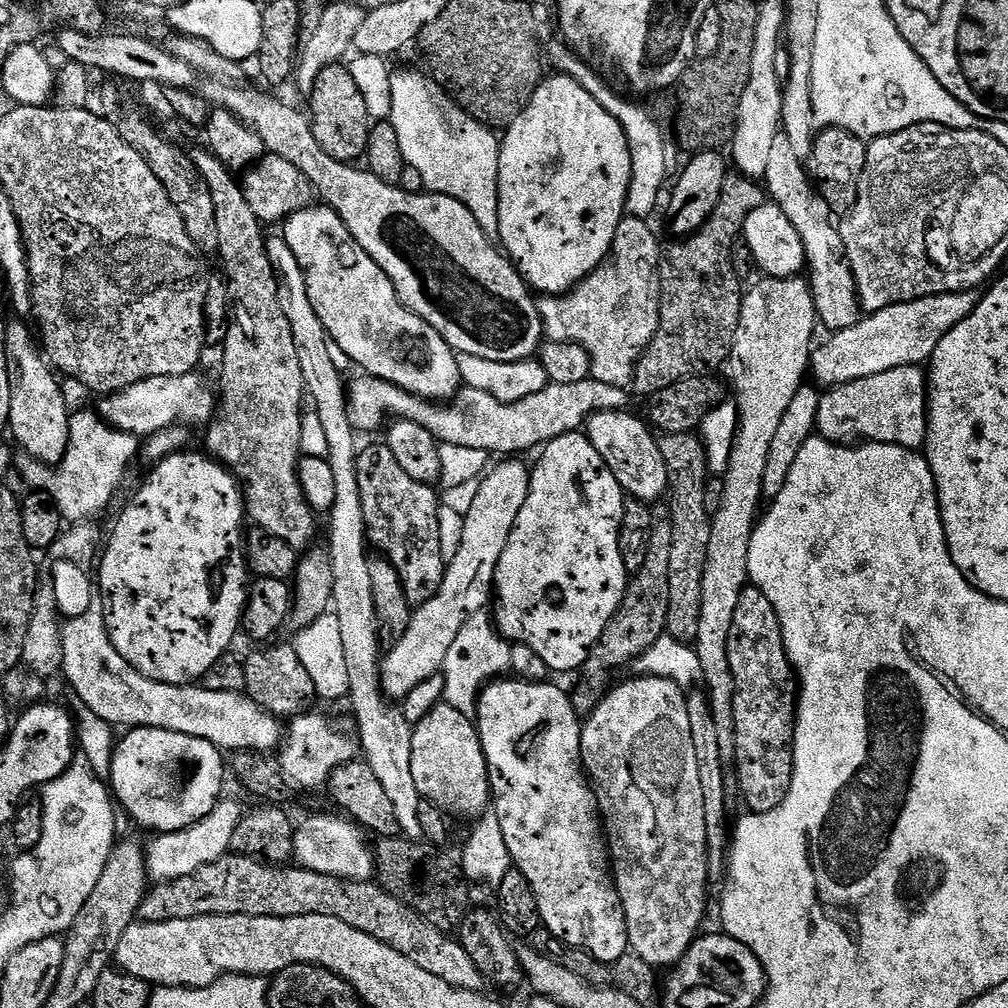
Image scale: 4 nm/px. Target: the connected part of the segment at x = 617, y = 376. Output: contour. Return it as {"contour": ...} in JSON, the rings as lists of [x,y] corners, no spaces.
{"contour":[[[631,215],[621,220],[607,262],[571,292],[539,301],[545,337],[584,347],[592,362],[591,379],[625,389],[635,381],[636,364],[660,325],[662,244],[660,248],[650,224]]]}

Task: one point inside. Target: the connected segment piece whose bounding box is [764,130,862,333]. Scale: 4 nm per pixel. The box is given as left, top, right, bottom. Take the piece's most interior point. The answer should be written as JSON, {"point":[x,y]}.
{"point":[832,281]}

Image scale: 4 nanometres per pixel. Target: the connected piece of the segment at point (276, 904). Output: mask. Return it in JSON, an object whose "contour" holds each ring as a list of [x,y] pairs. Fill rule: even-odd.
{"contour":[[[229,854],[217,864],[194,870],[194,874],[153,887],[141,902],[138,916],[143,922],[170,922],[203,916],[298,918],[306,914],[338,918],[386,942],[386,946],[410,958],[414,966],[422,966],[422,970],[441,976],[450,986],[467,992],[485,991],[486,972],[470,958],[459,939],[441,932],[411,906],[391,896],[379,883],[367,880],[339,880],[309,868],[277,866],[254,856]]]}

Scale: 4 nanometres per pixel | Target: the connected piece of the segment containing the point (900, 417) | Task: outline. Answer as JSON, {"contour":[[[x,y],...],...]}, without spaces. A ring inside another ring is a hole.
{"contour":[[[911,364],[886,370],[886,374],[870,374],[870,378],[855,380],[825,391],[820,398],[816,432],[831,444],[855,445],[857,442],[897,444],[903,448],[920,450],[928,438],[928,377],[923,367]]]}

